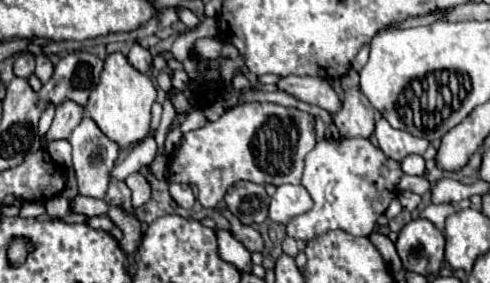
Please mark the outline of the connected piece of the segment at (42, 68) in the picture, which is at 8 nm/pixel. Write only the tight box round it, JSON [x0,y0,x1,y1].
[27,43,54,83]

